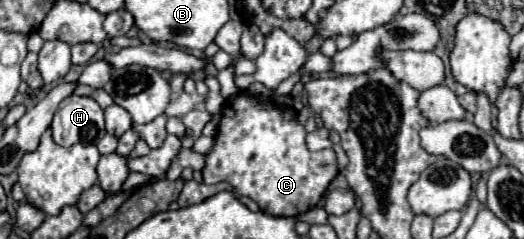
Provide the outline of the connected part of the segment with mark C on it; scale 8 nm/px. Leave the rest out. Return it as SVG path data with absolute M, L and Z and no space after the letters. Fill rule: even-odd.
M240 93L224 103L214 149L206 155L202 169L204 183L226 181L240 195L254 199L262 211L296 217L316 207L330 181L338 175L336 153L332 149L310 153L304 137L306 131L296 123L294 111L284 111L272 101Z

